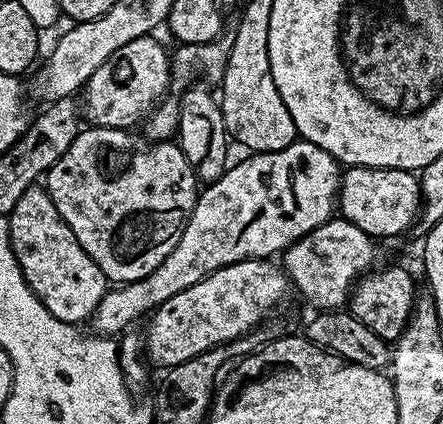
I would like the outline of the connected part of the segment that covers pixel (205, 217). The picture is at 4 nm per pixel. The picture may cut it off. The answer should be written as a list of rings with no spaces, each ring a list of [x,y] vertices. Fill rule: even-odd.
[[[299,138],[295,143],[285,146],[285,150],[256,152],[244,157],[240,164],[232,163],[221,178],[217,178],[200,191],[199,201],[195,204],[193,214],[181,234],[181,242],[173,246],[169,258],[165,258],[165,262],[161,262],[161,266],[157,266],[153,274],[134,280],[131,284],[112,287],[104,294],[89,319],[90,326],[95,327],[92,329],[98,335],[104,338],[118,337],[120,333],[134,325],[131,324],[134,320],[139,319],[143,314],[145,316],[154,312],[161,302],[173,298],[173,294],[181,294],[181,290],[189,290],[189,286],[201,282],[209,274],[230,264],[242,260],[271,258],[274,257],[274,252],[275,255],[281,254],[293,242],[317,230],[317,226],[321,226],[336,215],[341,165],[325,150],[310,144],[308,140]]]

